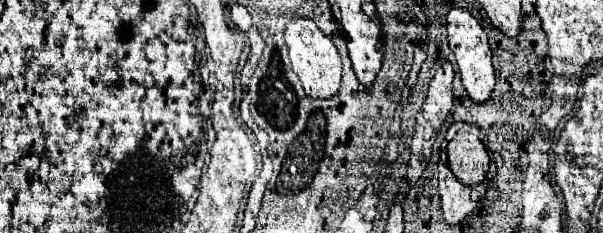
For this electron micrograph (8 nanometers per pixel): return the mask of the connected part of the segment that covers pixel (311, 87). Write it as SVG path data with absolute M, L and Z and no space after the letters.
M293 16L285 26L285 42L289 48L291 70L299 76L307 96L311 98L329 98L339 90L341 82L341 58L335 44L317 28L313 18L307 16Z

